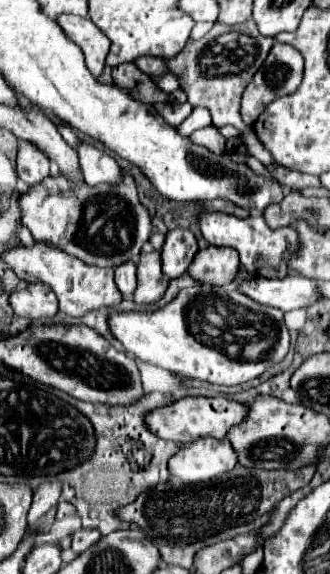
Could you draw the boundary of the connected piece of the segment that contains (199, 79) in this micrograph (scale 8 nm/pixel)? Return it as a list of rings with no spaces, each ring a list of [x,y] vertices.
[[[252,20],[242,22],[238,26],[220,26],[216,22],[204,38],[200,38],[198,42],[188,42],[184,50],[168,62],[168,68],[172,74],[178,74],[182,78],[182,90],[188,94],[188,102],[192,106],[204,106],[210,110],[214,126],[222,128],[224,124],[232,124],[242,133],[242,143],[252,156],[264,165],[276,166],[270,152],[259,141],[254,130],[242,122],[238,112],[242,92],[266,60],[272,42],[272,38],[266,38],[258,32]]]

